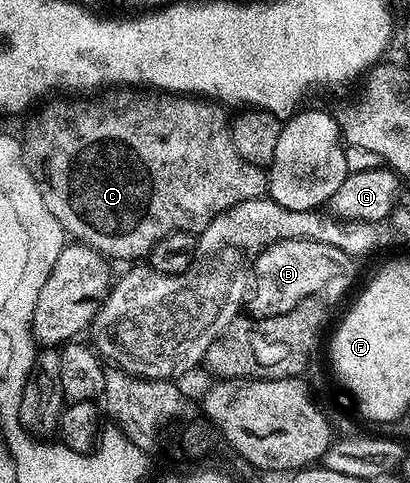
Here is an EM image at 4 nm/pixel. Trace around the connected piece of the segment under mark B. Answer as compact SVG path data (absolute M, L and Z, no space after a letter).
M306 238L280 239L265 246L254 263L254 285L246 306L251 317L269 318L290 312L302 300L323 295L327 286L336 294L344 294L356 278L357 263L342 248Z

